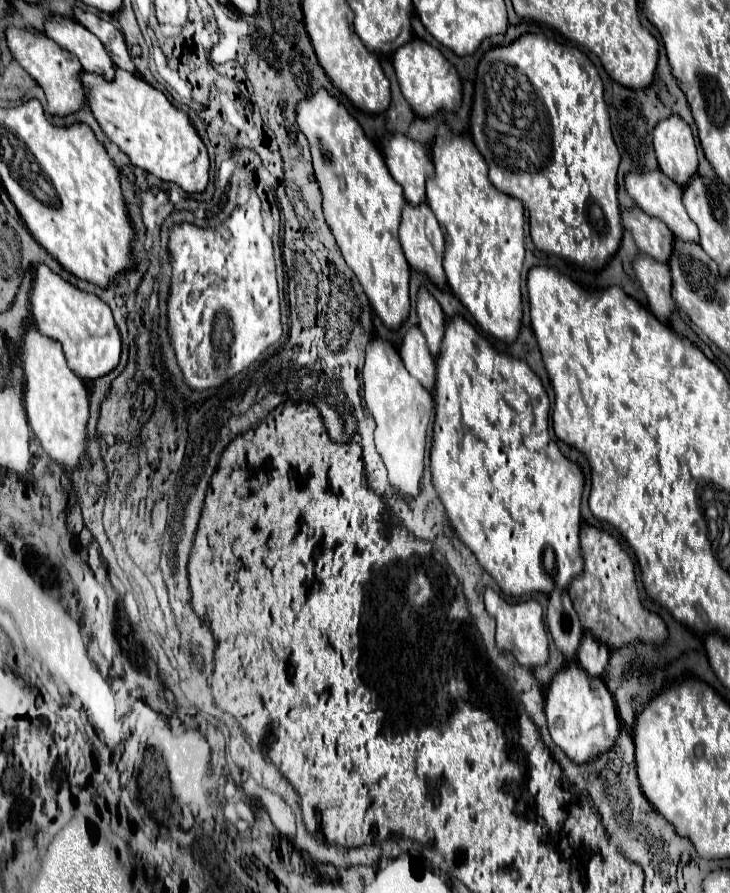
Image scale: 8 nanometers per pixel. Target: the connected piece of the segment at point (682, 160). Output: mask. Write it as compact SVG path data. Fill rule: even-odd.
M677 115L659 121L653 133L653 147L663 175L685 187L697 173L697 147L689 125Z

